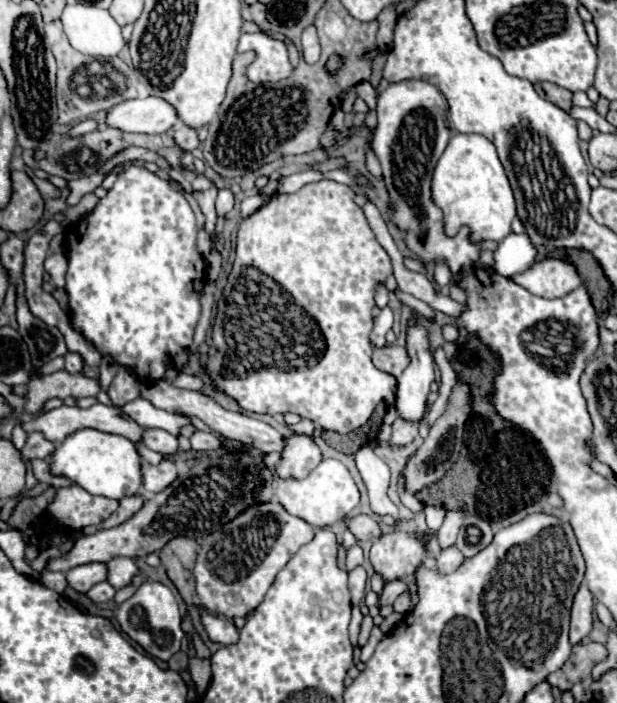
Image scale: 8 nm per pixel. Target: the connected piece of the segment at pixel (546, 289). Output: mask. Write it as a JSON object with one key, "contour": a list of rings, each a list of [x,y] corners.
{"contour":[[[542,259],[530,269],[510,277],[516,285],[546,299],[556,299],[572,293],[580,285],[576,269],[560,259]]]}

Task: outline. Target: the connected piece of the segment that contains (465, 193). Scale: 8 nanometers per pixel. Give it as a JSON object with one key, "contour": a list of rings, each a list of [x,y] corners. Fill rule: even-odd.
{"contour":[[[482,135],[450,137],[448,147],[436,163],[432,175],[432,201],[444,213],[444,233],[454,237],[460,227],[470,229],[470,241],[502,241],[510,233],[512,219],[516,217],[516,203],[504,167],[496,155],[496,147]]]}

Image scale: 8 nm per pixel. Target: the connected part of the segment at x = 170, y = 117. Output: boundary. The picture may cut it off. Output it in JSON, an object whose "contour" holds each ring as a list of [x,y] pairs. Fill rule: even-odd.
{"contour":[[[162,97],[122,101],[108,113],[108,125],[126,133],[166,133],[176,123],[176,109]]]}

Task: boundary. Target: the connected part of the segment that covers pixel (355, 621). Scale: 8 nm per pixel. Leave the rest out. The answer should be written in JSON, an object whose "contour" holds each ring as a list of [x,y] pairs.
{"contour":[[[352,607],[352,621],[350,621],[350,641],[356,647],[358,645],[358,633],[360,633],[360,623],[362,623],[362,613],[358,607]]]}

